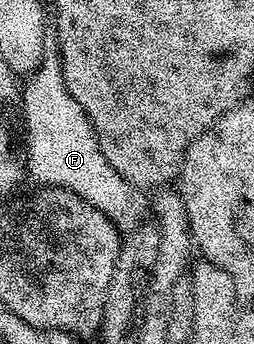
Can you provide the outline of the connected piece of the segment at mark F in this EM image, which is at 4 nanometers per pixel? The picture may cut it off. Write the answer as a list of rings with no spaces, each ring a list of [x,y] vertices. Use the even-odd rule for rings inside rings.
[[[48,22],[45,26],[45,38],[43,39],[43,53],[41,54],[41,62],[37,66],[37,70],[32,72],[26,81],[25,87],[21,92],[21,124],[27,127],[27,144],[25,143],[25,168],[33,179],[39,180],[40,185],[50,186],[52,188],[64,188],[69,190],[75,196],[80,196],[90,208],[96,208],[102,216],[108,218],[120,218],[127,212],[127,207],[131,204],[132,185],[125,182],[125,178],[121,178],[121,174],[117,174],[117,170],[113,170],[113,166],[109,166],[109,162],[105,162],[105,154],[101,154],[101,146],[97,142],[97,134],[93,130],[93,126],[89,122],[89,118],[85,114],[85,110],[81,110],[81,102],[77,102],[77,98],[73,98],[73,94],[69,94],[69,90],[65,86],[65,74],[61,70],[61,46],[59,45],[59,31],[56,30],[54,23]]]

